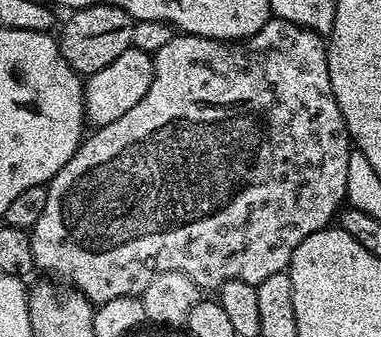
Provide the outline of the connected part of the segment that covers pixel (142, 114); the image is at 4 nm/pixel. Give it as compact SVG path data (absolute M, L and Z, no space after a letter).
M275 16L269 18L268 23L254 36L238 42L219 42L213 38L177 33L170 40L170 44L165 44L163 48L158 48L155 54L152 55L150 92L146 92L146 96L142 96L142 100L138 100L138 104L134 104L134 108L130 108L130 112L125 112L123 116L118 116L118 120L114 120L114 124L95 127L81 141L79 148L74 152L74 156L70 156L67 164L52 177L51 182L47 183L46 208L42 212L42 216L38 216L38 224L34 224L30 231L36 270L40 272L45 270L48 273L45 275L55 276L57 279L63 280L67 285L81 290L88 297L89 302L93 304L114 300L118 296L139 296L144 293L146 284L150 284L150 280L154 280L154 276L158 276L162 272L182 272L186 276L190 276L190 280L194 280L194 284L204 292L208 292L208 290L215 291L226 280L242 280L246 284L257 287L262 280L266 280L266 276L283 274L287 271L290 260L294 256L294 248L298 248L298 244L302 244L302 240L306 240L306 236L310 236L319 230L329 229L333 225L334 219L339 215L346 202L346 164L353 153L354 147L351 138L348 137L348 129L344 123L344 117L334 100L334 92L330 88L328 48L325 39L321 35L315 34L313 30L295 26L292 22L287 22Z

